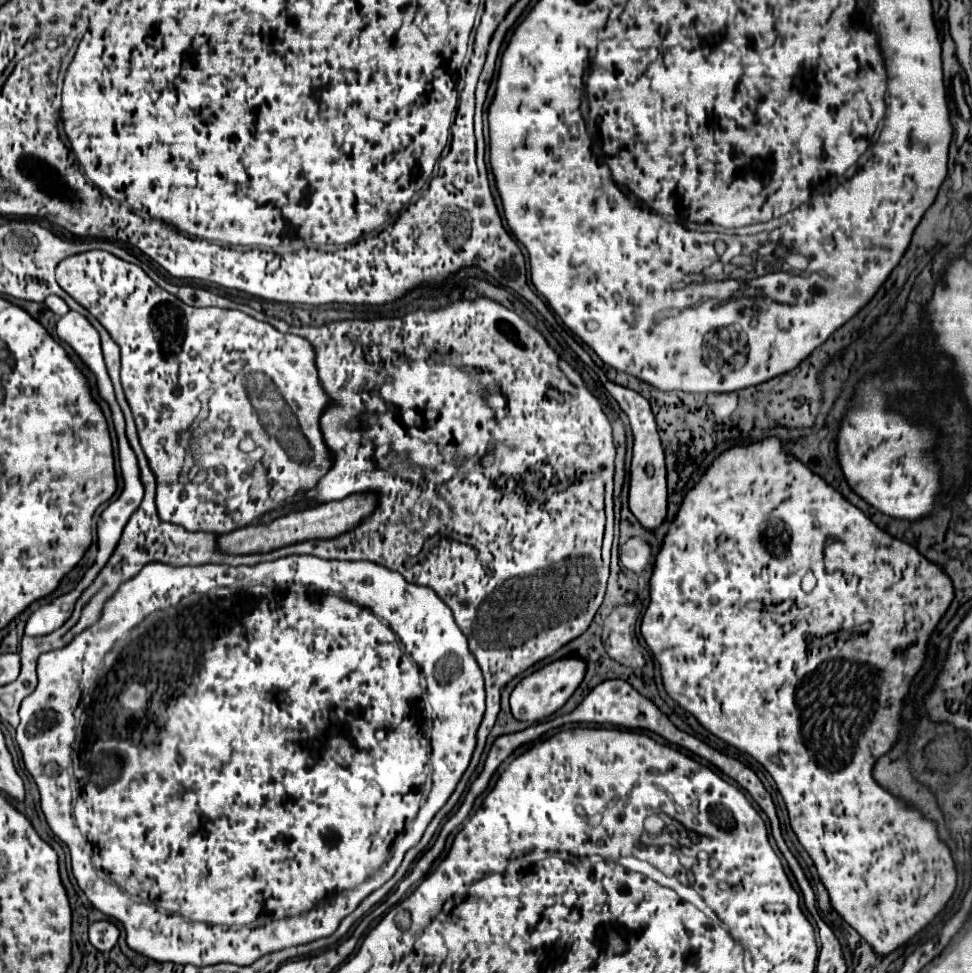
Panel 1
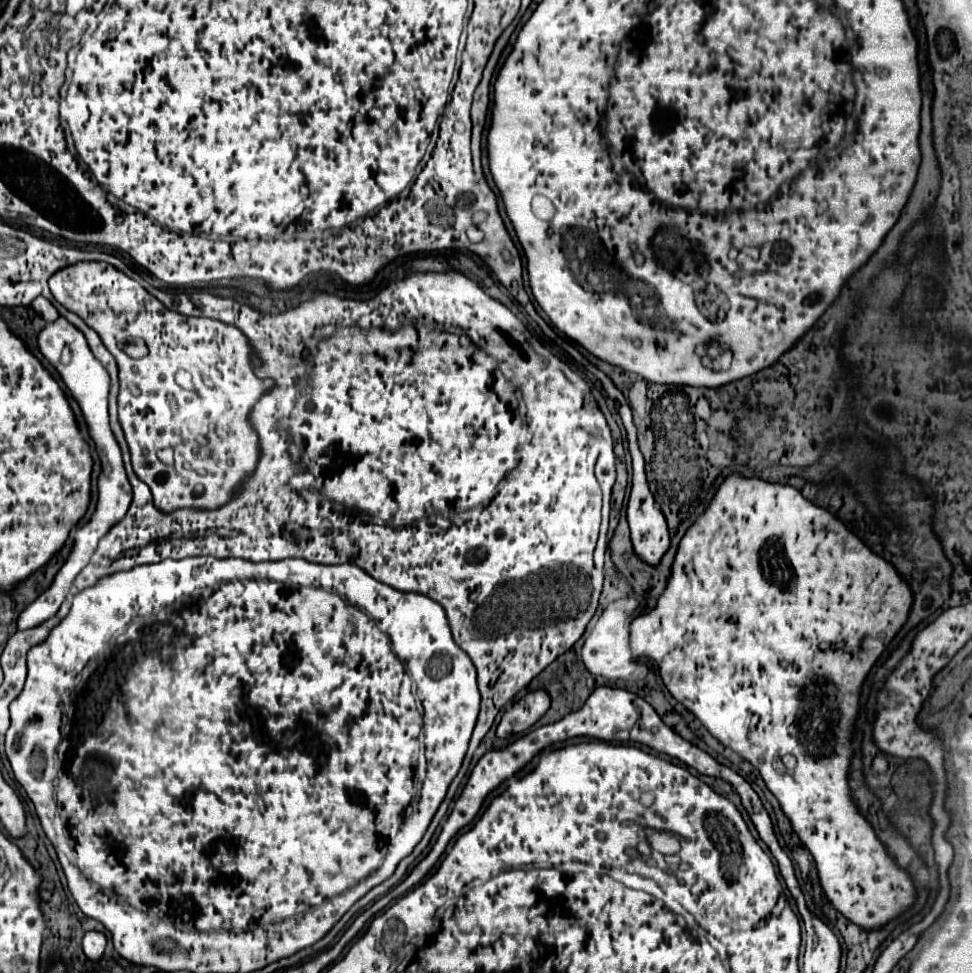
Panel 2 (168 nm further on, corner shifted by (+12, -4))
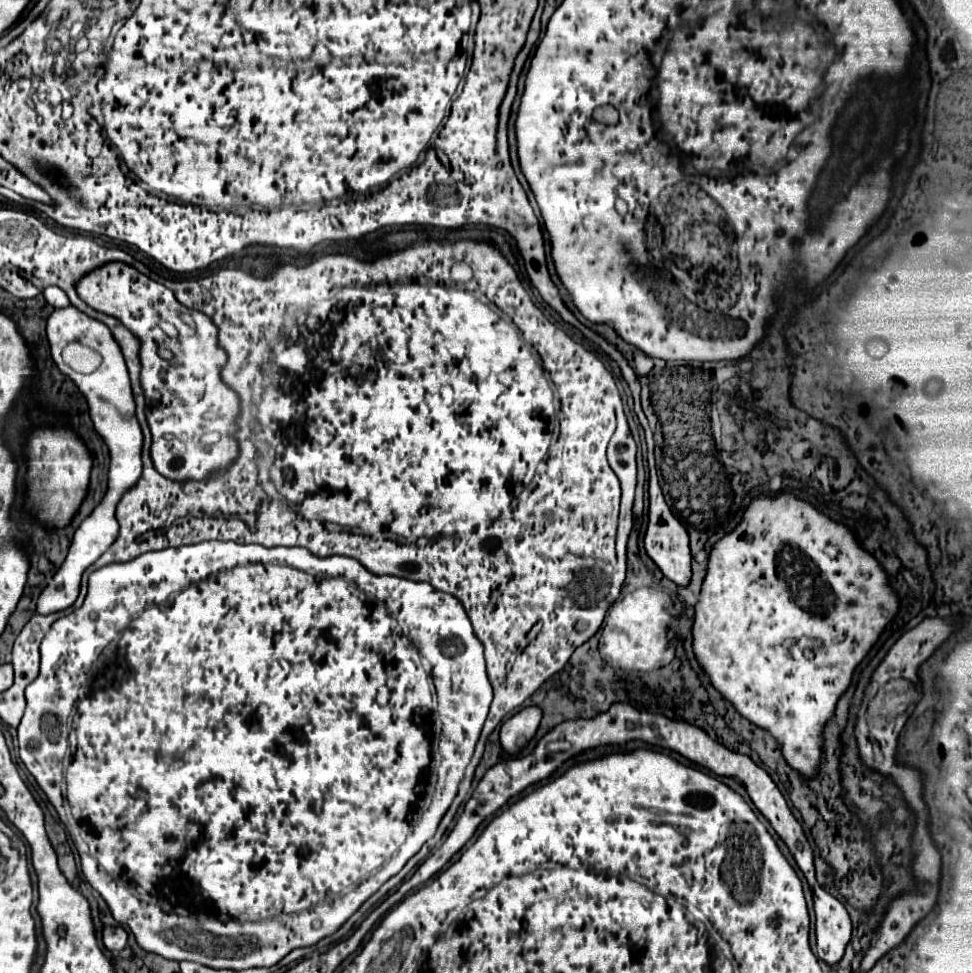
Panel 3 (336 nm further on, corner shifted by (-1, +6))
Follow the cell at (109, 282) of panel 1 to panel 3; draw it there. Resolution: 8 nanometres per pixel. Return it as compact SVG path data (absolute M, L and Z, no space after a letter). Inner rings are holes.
M121 262L101 266L87 274L87 278L81 278L77 294L91 308L121 320L143 342L141 384L147 398L155 468L171 480L203 480L209 472L227 468L239 452L237 440L233 438L239 398L219 378L227 356L219 350L213 322L205 314L179 304L169 288ZM161 322L177 330L177 340L161 328Z

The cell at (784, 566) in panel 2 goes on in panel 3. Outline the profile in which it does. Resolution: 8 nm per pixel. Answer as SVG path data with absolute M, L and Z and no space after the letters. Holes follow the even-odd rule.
M779 494L777 498L761 496L761 498L751 502L751 506L747 508L747 514L743 514L743 522L733 532L729 532L725 538L721 538L711 550L707 576L703 580L701 596L699 596L699 602L695 606L693 650L695 650L695 656L697 656L699 664L709 674L713 686L737 708L737 712L743 718L747 718L749 722L753 722L759 728L769 730L773 734L773 738L781 744L783 756L789 762L789 766L793 766L803 778L809 778L817 772L817 764L819 764L819 758L821 758L823 724L827 722L827 718L835 710L835 704L837 704L839 696L851 684L851 674L853 674L855 666L867 656L867 652L871 650L871 646L875 644L879 634L883 632L885 624L897 614L897 608L899 608L899 602L897 602L895 594L891 594L891 586L887 586L887 576L883 574L883 568L879 566L879 562L869 552L865 552L857 544L855 536L843 524L833 522L825 514L817 512L809 502L797 500L791 494ZM815 640L819 640L821 646L817 648L815 658L807 660L803 656L803 646L813 646Z

